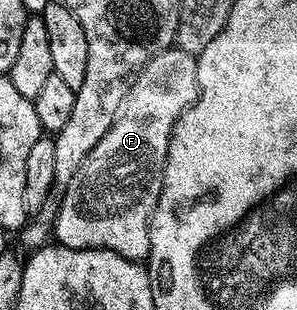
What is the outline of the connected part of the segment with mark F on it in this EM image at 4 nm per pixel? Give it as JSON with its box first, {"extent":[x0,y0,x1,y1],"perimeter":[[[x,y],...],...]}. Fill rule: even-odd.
{"extent":[53,46,199,261],"perimeter":[[[178,46],[158,52],[143,67],[143,72],[133,82],[119,116],[109,126],[109,134],[89,150],[89,158],[81,162],[81,170],[62,189],[63,201],[59,213],[53,216],[53,236],[67,248],[100,248],[113,250],[130,260],[146,261],[151,241],[151,215],[163,189],[163,175],[167,165],[167,151],[171,131],[182,120],[188,108],[199,99],[198,59]]]}

